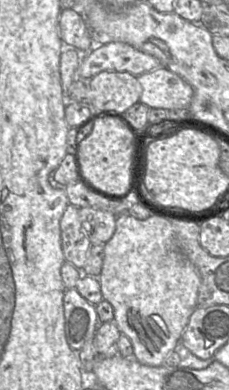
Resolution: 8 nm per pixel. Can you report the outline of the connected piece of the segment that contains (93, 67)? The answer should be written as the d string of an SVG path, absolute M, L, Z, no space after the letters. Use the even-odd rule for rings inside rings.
M129 44L94 45L78 68L78 77L91 79L103 71L128 72L135 77L163 67L160 61Z

